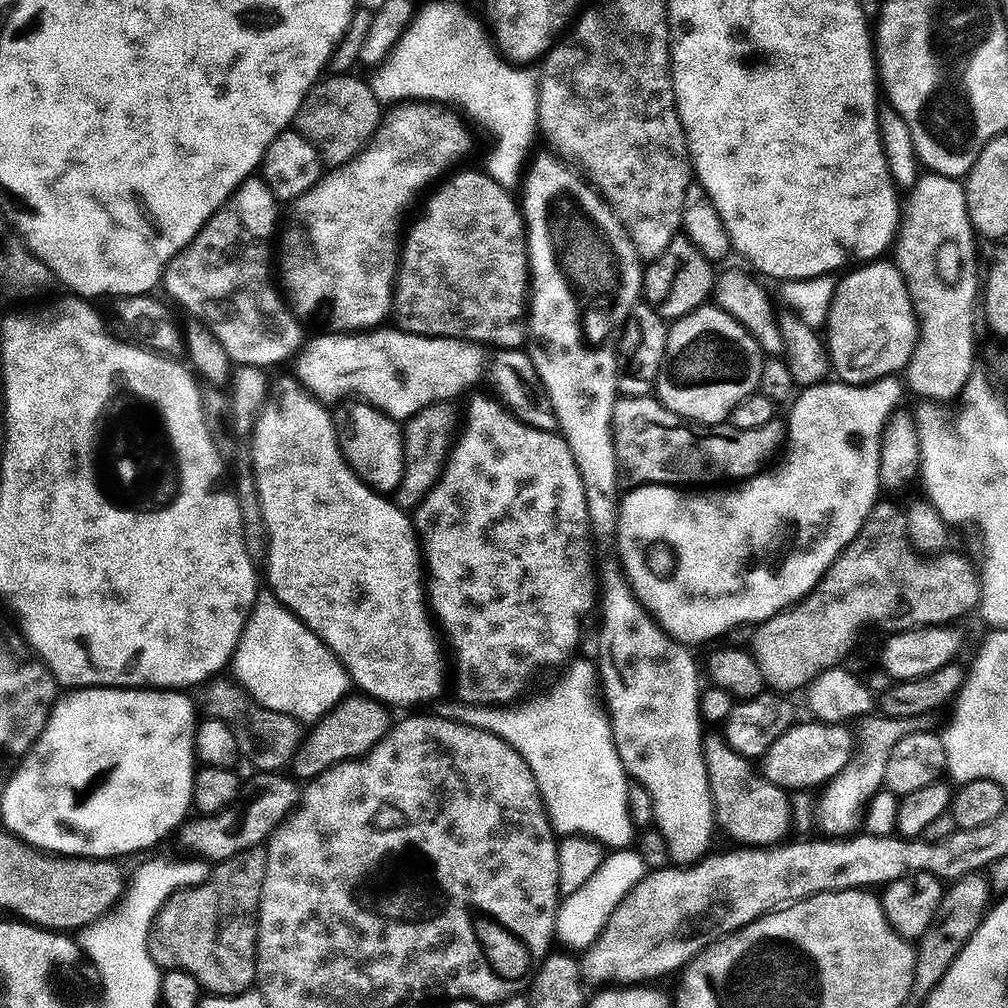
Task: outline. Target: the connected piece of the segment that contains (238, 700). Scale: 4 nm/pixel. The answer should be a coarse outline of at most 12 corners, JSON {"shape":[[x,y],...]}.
{"shape":[[231,679],[207,685],[204,708],[226,722],[260,774],[291,769],[299,720],[262,707]]}

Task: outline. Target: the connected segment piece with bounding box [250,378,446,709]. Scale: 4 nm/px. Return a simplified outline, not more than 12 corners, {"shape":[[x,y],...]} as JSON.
{"shape":[[295,378],[251,435],[267,587],[393,709],[444,692],[413,517]]}

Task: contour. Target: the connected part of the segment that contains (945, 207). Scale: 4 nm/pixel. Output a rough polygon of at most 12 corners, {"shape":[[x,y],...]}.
{"shape":[[921,175],[894,263],[920,330],[978,322],[963,183]]}

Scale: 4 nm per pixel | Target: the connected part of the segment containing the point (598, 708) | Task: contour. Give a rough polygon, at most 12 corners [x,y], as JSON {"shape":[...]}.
{"shape":[[575,664],[549,696],[466,720],[530,766],[552,822],[627,849],[630,777]]}

